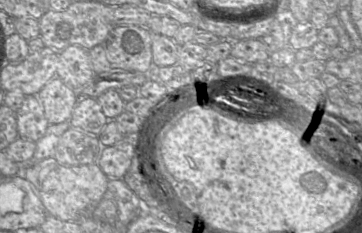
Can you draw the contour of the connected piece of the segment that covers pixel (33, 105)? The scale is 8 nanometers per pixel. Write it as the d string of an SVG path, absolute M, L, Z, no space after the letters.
M28 95L16 111L18 136L31 141L42 138L49 126L38 95Z

